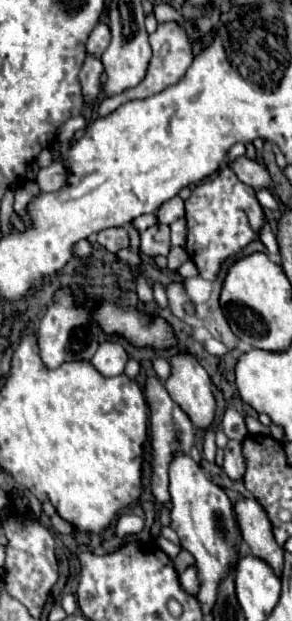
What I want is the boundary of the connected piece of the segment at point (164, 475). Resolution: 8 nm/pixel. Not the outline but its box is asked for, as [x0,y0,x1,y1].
[145,377,193,503]

